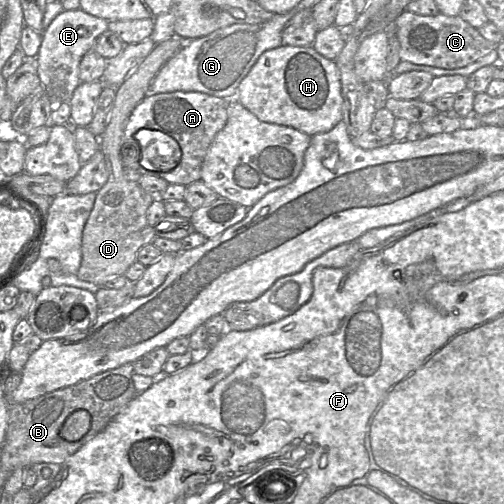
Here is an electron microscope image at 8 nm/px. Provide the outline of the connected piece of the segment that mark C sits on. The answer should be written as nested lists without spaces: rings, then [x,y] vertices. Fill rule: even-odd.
[[[405,10],[395,19],[395,23],[400,60],[417,65],[442,69],[463,68],[497,48],[495,43],[486,40],[478,29],[459,15],[447,16],[439,12],[435,16],[423,16]]]

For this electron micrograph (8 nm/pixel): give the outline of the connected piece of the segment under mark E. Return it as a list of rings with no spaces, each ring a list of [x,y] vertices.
[[[82,9],[63,10],[42,33],[42,42],[36,56],[36,67],[41,85],[54,104],[69,102],[81,83],[80,62],[93,49],[95,40],[108,29],[106,19],[93,16]]]

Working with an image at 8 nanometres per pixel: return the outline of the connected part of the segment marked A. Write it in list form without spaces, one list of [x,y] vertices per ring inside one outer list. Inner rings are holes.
[[[176,91],[148,94],[132,111],[124,128],[121,145],[124,167],[134,169],[141,175],[162,178],[169,184],[188,186],[200,180],[205,155],[217,134],[227,123],[228,101],[201,92]],[[143,128],[161,131],[178,142],[182,157],[176,168],[168,172],[153,172],[141,166],[139,163],[141,148],[134,134]]]

